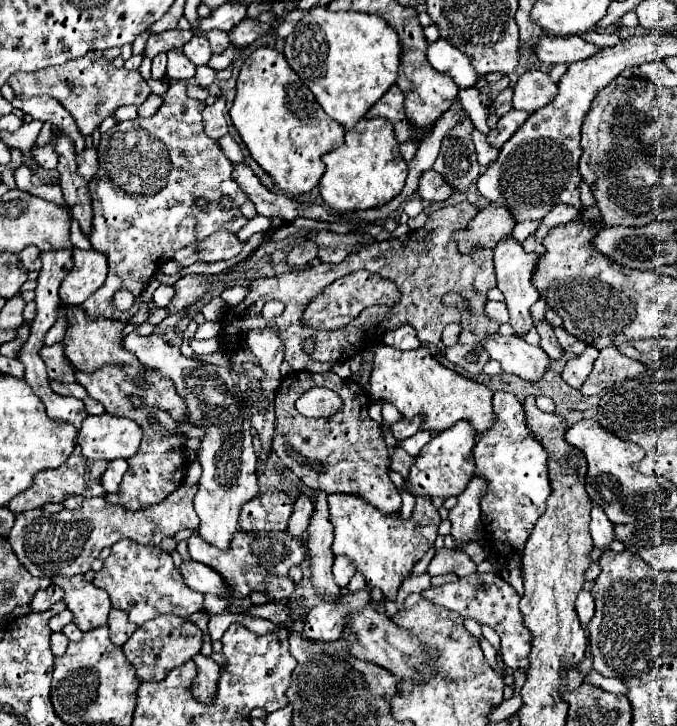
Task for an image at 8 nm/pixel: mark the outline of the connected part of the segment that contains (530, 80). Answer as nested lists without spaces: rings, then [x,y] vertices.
[[[527,71],[515,85],[513,107],[529,113],[549,105],[557,95],[557,83],[545,71]]]

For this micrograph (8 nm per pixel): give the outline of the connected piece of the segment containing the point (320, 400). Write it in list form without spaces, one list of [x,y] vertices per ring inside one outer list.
[[[311,389],[307,391],[299,401],[297,409],[305,417],[331,417],[333,413],[339,413],[341,399],[339,395],[330,389]]]

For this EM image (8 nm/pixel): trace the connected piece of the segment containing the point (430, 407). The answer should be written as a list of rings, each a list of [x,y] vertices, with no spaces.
[[[379,345],[375,349],[375,365],[373,365],[373,373],[371,373],[371,395],[375,399],[387,399],[407,419],[421,415],[423,431],[439,431],[441,433],[441,431],[449,429],[451,425],[455,425],[457,421],[467,421],[475,429],[477,435],[483,435],[495,423],[495,413],[493,413],[493,403],[491,403],[493,391],[483,383],[475,383],[471,379],[461,377],[459,373],[455,373],[451,369],[445,369],[441,363],[435,361],[435,357],[429,353],[427,347],[419,347],[413,351],[399,351],[389,345]]]

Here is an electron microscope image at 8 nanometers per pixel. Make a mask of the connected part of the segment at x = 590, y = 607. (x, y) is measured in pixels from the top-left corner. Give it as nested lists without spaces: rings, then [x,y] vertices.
[[[581,591],[577,597],[577,615],[581,619],[583,625],[587,625],[591,621],[595,613],[595,603],[593,603],[593,595],[589,591]]]

